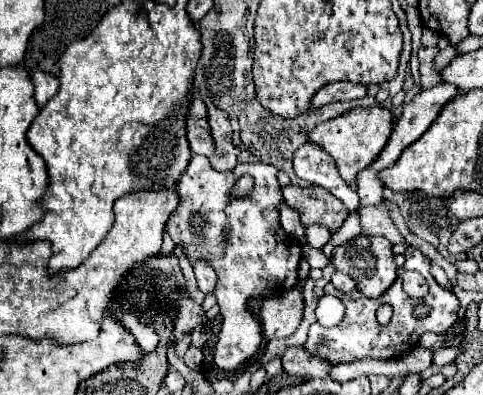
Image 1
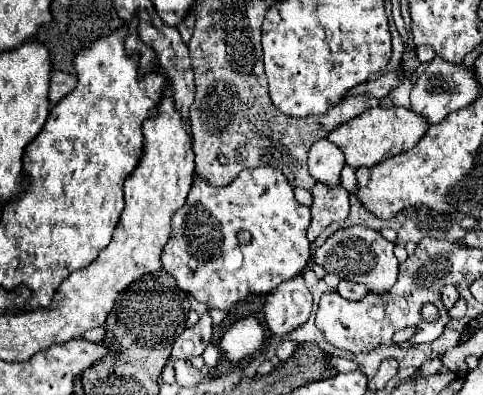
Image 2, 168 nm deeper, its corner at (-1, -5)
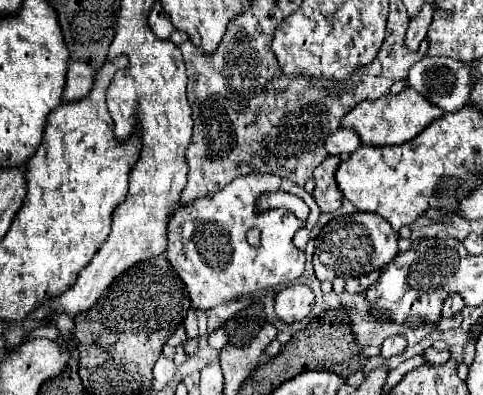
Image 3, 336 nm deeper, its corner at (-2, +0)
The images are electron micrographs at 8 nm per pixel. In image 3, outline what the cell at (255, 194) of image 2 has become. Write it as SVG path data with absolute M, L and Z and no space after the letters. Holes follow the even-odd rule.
M249 174L235 178L229 186L213 196L195 200L191 206L173 214L167 226L167 254L171 266L185 282L189 296L199 308L213 308L229 302L241 294L275 288L283 282L291 282L303 274L305 254L293 246L293 236L305 226L289 210L267 210L255 214L255 200L263 192L291 192L299 196L311 208L311 226L317 224L321 210L311 194L287 178L273 174ZM257 226L261 230L261 246L253 248L245 240L245 232Z

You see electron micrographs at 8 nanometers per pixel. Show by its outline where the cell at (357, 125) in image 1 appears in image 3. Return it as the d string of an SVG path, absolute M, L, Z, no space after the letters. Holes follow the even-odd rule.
M405 88L401 94L387 94L379 100L365 100L361 104L357 104L357 108L353 108L343 120L341 126L345 128L353 128L363 144L371 144L371 146L393 146L393 144L403 144L409 142L411 138L415 138L421 130L425 130L433 120L441 118L445 112L441 108L437 108L435 104L431 104L425 96L421 96L417 90L413 88Z

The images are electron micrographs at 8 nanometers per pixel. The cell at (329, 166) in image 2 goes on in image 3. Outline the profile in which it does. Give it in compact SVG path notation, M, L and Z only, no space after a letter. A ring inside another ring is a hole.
M339 128L335 134L329 136L329 140L325 142L325 148L329 154L351 154L361 146L361 140L357 140L357 132L353 132L351 128Z

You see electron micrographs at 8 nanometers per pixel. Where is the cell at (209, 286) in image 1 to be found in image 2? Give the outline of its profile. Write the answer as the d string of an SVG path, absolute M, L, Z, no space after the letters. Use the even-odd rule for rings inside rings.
M206 311L196 325L190 327L192 331L182 331L180 337L174 341L172 347L172 359L190 359L194 355L200 355L212 338L213 324L210 311Z

